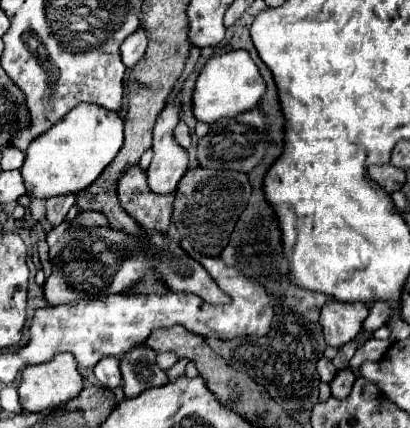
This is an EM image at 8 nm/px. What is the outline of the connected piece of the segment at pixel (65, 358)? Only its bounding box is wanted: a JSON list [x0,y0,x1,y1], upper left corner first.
[18,353,82,411]

